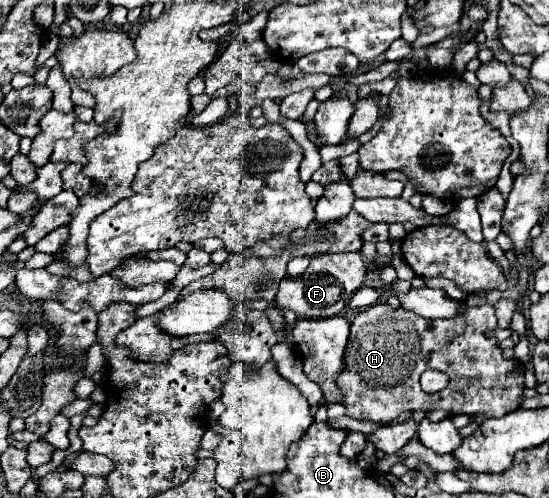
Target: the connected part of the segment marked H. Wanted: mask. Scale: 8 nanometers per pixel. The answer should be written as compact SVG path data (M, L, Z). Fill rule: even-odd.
M374 304L366 312L358 314L352 320L352 332L348 340L348 372L344 372L344 388L348 388L348 396L344 398L344 406L348 416L358 420L372 420L372 422L390 422L404 410L446 410L448 414L466 414L472 422L482 424L488 418L502 418L504 414L520 408L520 402L524 400L524 372L526 364L516 358L502 356L500 348L492 338L486 338L485 331L488 329L486 321L497 323L493 305L481 307L468 307L464 316L454 316L448 320L428 320L416 312L408 312L404 308L392 310L388 304ZM482 320L485 326L482 331L480 327L470 324L472 321ZM426 368L442 370L450 376L448 388L428 394L420 390L420 374Z

